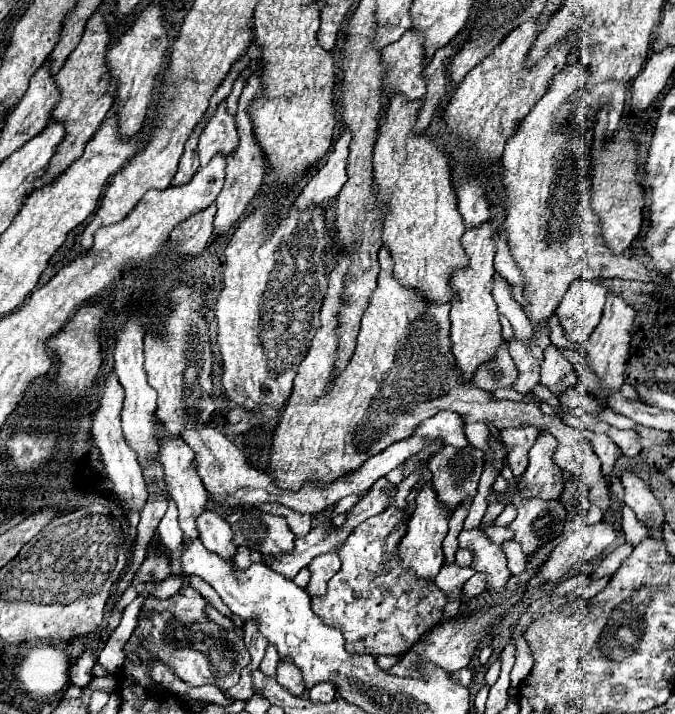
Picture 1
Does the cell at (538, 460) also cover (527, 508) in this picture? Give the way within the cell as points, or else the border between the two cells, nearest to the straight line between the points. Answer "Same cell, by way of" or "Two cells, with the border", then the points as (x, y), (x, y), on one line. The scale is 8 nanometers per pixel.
Two cells, with the border (522, 476), (522, 495), (525, 498), (537, 497), (545, 500), (559, 500)

